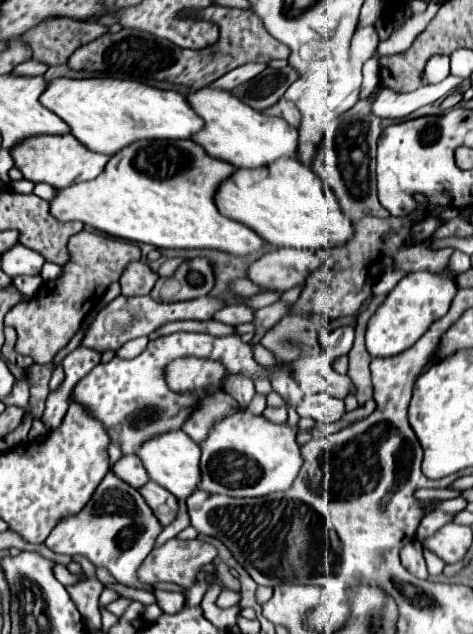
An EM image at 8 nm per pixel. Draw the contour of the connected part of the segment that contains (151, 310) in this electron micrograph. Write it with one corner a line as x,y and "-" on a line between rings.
119,295
105,309
99,311
99,315
91,323
91,327
89,327
81,345
91,347
99,353
103,353
105,349
119,349
123,343
127,343
135,337
153,333
163,323
181,321
181,319
205,321
205,319
211,319
213,313
219,311
221,307
223,307
223,303
219,299
213,299
213,297
199,297
199,299
191,299
191,301
177,301
177,303
159,303
151,295
139,295
139,297

